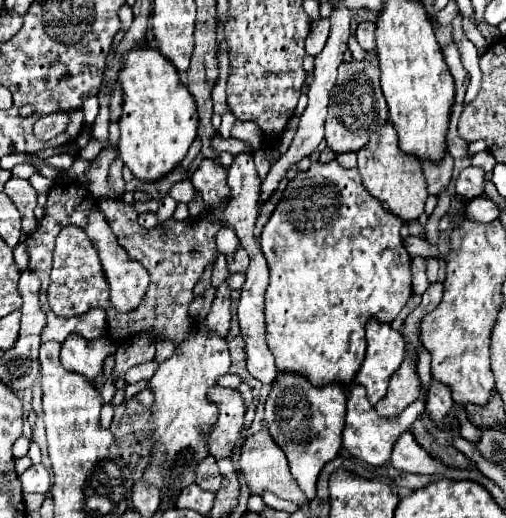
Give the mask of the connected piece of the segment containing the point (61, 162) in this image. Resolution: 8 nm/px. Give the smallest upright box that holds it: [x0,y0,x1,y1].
[47,154,75,170]

